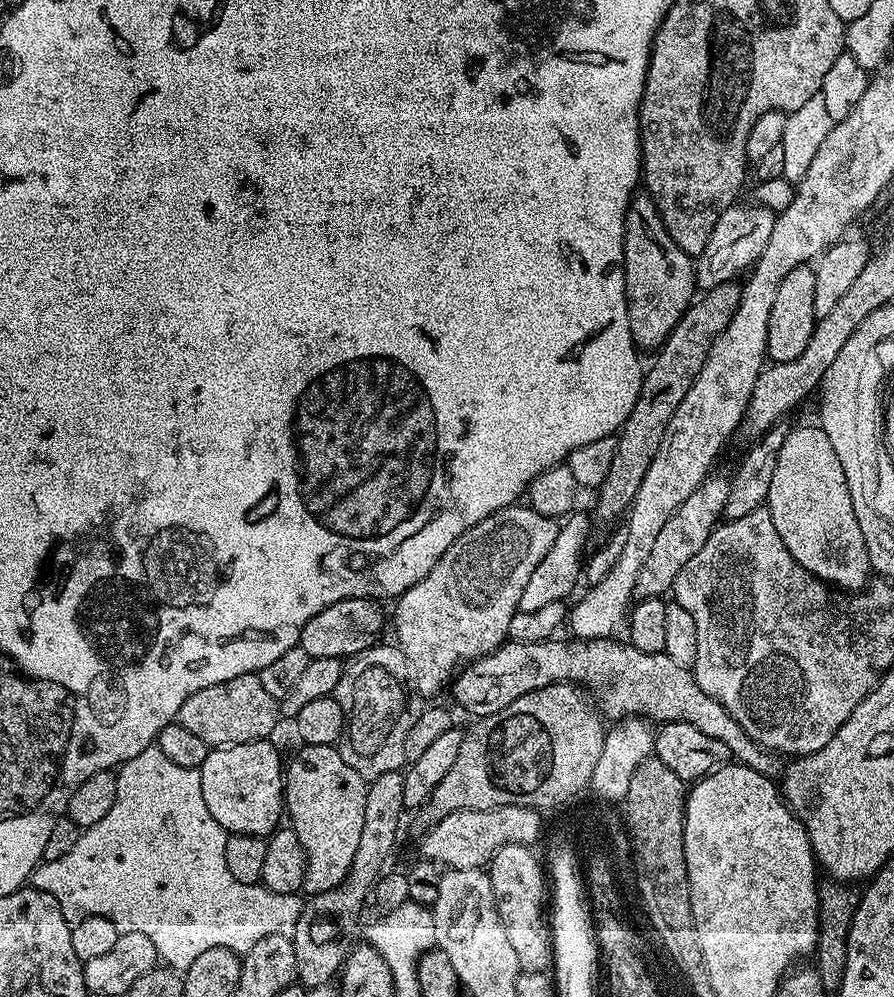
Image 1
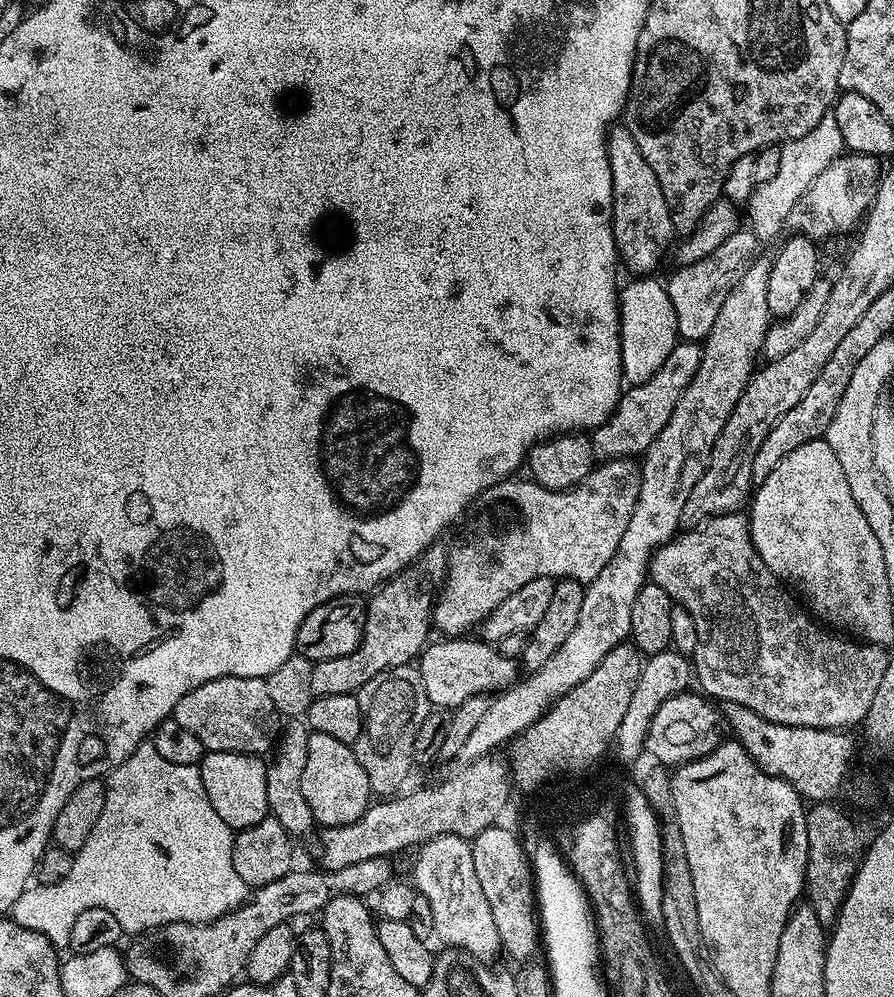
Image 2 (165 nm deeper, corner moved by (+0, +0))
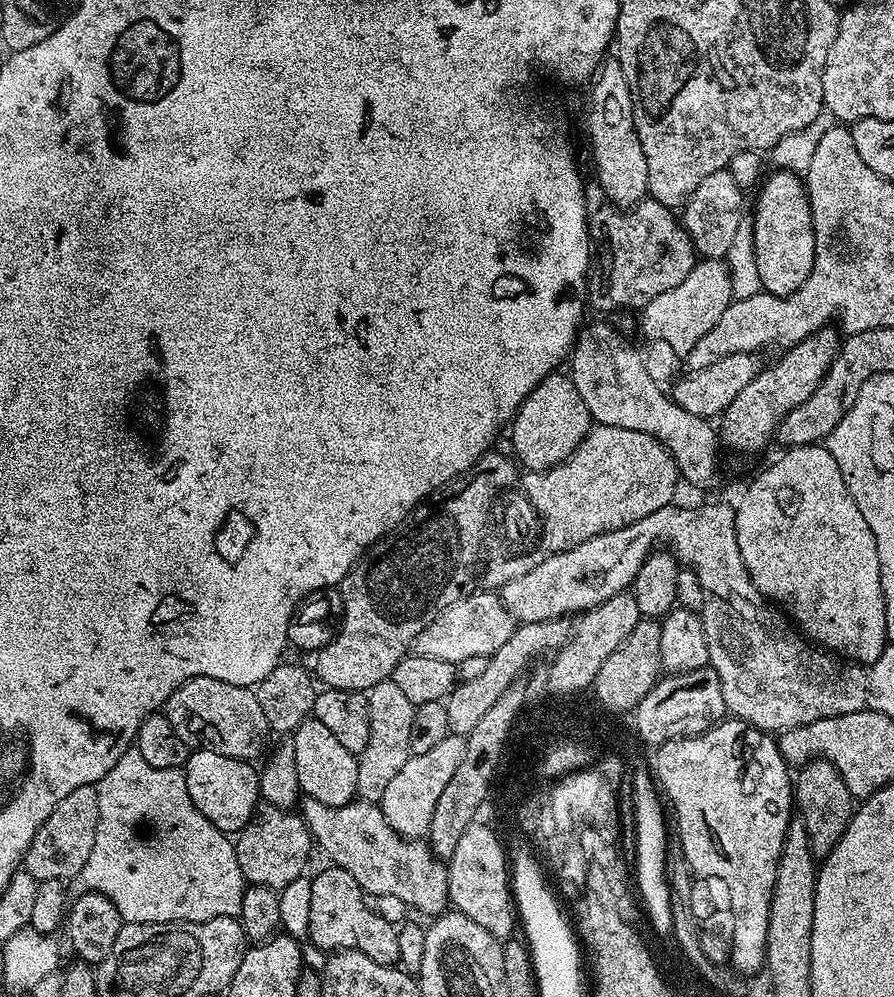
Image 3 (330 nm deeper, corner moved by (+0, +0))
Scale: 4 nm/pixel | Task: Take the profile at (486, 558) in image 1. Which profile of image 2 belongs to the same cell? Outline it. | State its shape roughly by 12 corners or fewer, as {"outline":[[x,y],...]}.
{"outline":[[631,459],[575,488],[500,480],[448,552],[431,623],[460,638],[539,576],[587,586],[640,493]]}

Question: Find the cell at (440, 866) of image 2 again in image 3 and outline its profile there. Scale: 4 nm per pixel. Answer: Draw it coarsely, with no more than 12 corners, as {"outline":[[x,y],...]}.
{"outline":[[305,799],[313,841],[369,897],[435,918],[448,870],[379,803]]}

